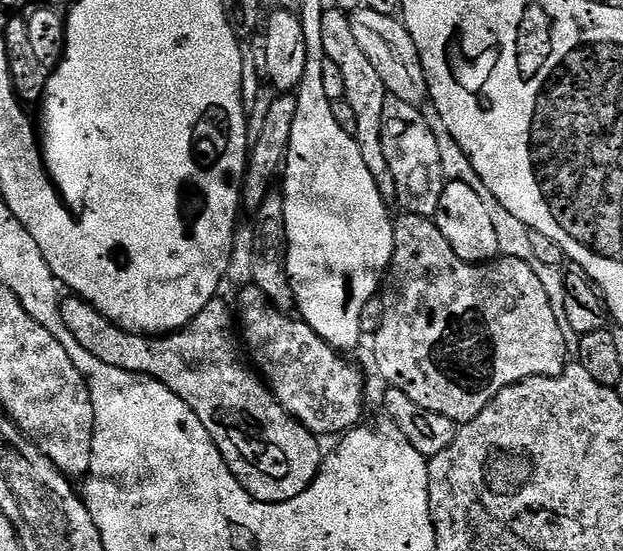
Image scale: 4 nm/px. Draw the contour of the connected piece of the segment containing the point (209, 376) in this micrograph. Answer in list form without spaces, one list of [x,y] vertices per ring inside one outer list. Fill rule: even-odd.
[[[67,296],[61,302],[61,316],[65,320],[65,328],[73,332],[73,336],[85,348],[85,352],[93,352],[97,360],[105,360],[105,364],[113,364],[113,368],[121,368],[125,372],[143,374],[146,378],[155,378],[165,384],[193,412],[197,412],[197,420],[205,424],[205,432],[213,436],[225,464],[237,476],[239,483],[258,502],[284,502],[293,500],[293,496],[301,496],[311,481],[319,475],[319,465],[325,457],[324,451],[319,451],[320,439],[307,430],[280,404],[271,391],[270,386],[246,361],[241,349],[241,338],[237,333],[237,318],[222,302],[222,297],[216,296],[212,302],[205,304],[201,312],[184,330],[162,336],[145,334],[130,334],[117,324],[113,324],[97,308],[93,308],[83,298]]]

